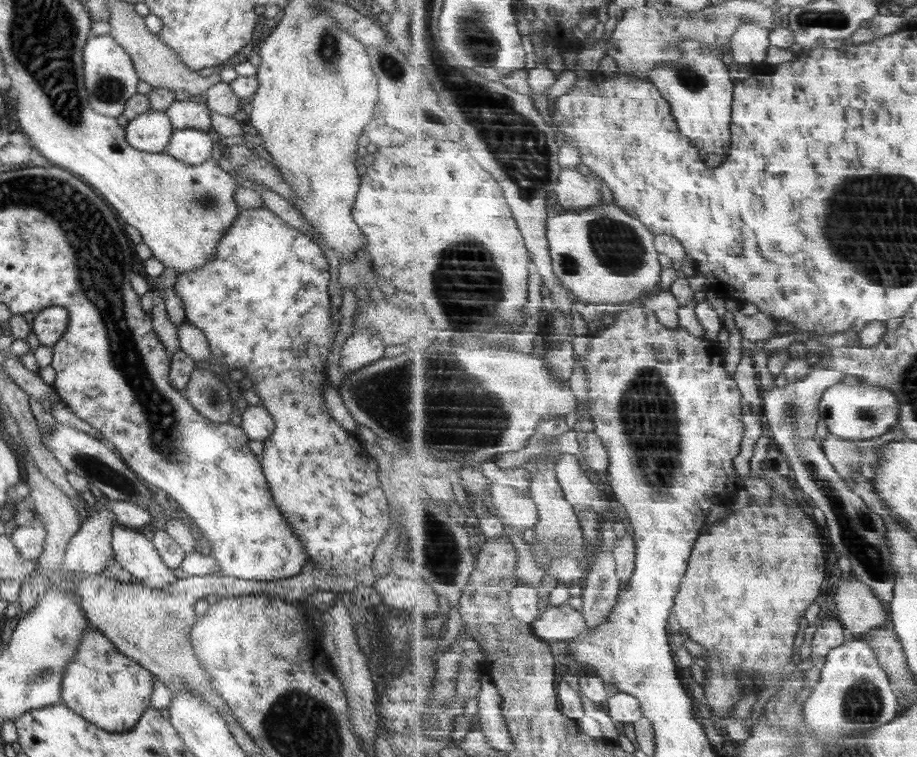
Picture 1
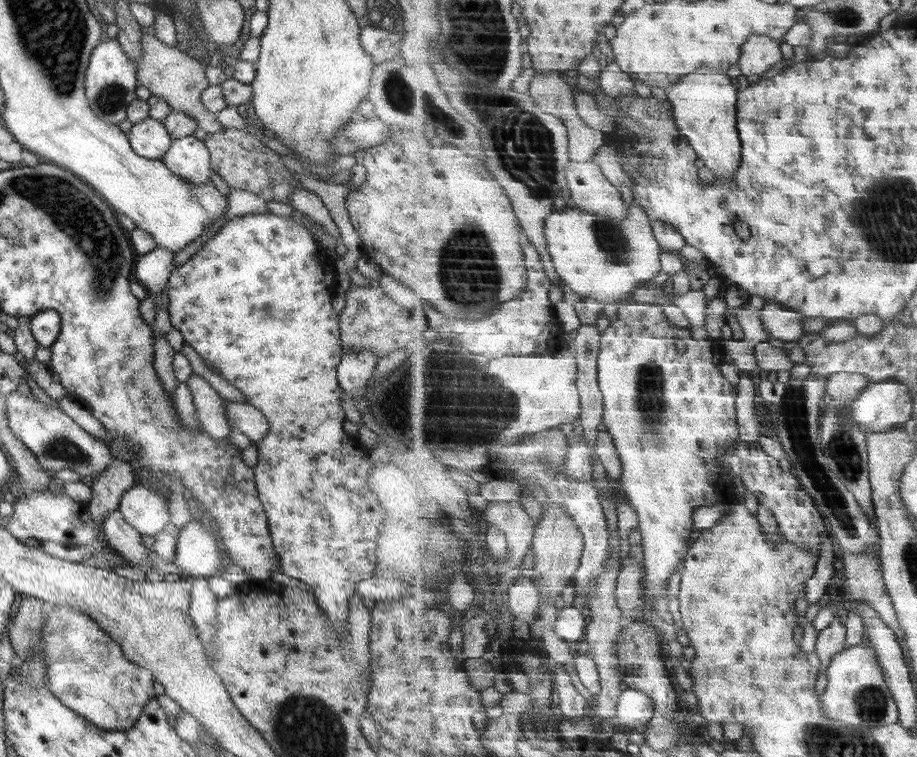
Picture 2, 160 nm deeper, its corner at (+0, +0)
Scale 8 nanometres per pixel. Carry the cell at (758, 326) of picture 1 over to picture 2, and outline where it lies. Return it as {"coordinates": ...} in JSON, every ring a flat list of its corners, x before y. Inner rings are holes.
{"coordinates":[[776,302,765,303,761,312,765,330,771,337,783,342,793,342,804,336,804,314]]}

